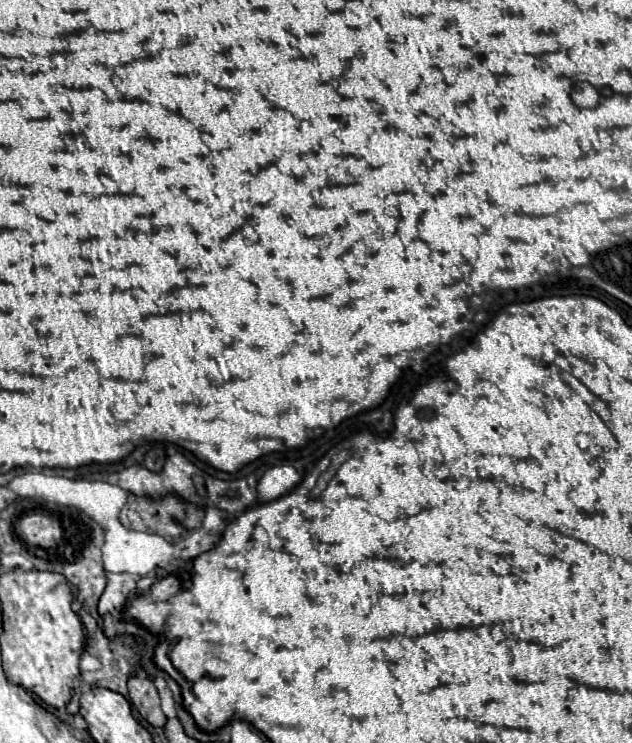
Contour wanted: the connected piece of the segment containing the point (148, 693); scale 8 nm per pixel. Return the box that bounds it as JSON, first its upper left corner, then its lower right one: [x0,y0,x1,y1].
[127,675,167,727]

